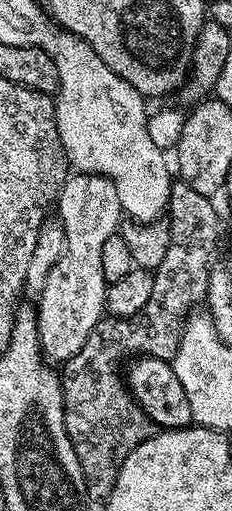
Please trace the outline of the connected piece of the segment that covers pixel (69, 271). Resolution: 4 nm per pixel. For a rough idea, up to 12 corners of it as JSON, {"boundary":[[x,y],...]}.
{"boundary":[[73,172],[60,189],[66,251],[35,306],[40,350],[78,355],[105,316],[102,246],[118,191]]}

